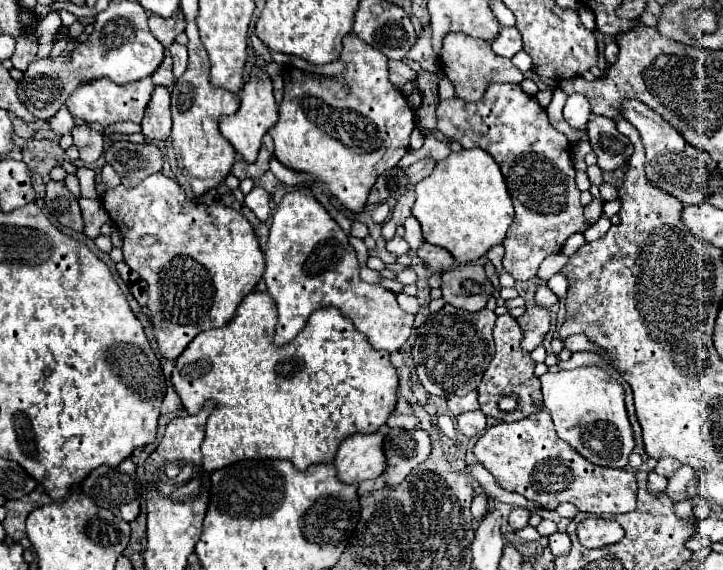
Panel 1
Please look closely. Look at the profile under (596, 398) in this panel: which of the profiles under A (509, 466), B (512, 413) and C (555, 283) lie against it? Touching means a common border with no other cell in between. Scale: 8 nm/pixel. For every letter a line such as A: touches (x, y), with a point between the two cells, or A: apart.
A: touches (574, 449)
B: touches (541, 393)
C: apart

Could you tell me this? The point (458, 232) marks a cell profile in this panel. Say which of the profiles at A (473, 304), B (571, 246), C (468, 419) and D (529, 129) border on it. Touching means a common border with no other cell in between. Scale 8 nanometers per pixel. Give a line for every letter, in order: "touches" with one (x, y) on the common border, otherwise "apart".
A: touches (464, 263)
B: apart
C: apart
D: touches (503, 179)

